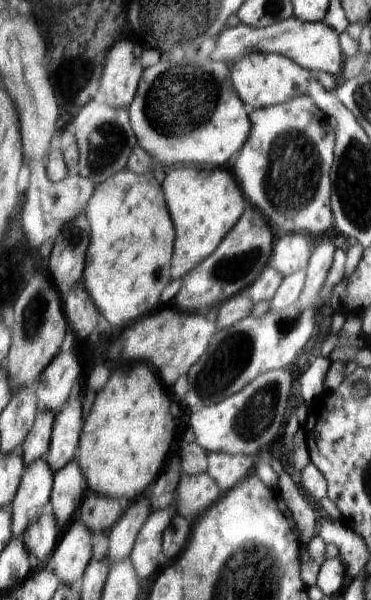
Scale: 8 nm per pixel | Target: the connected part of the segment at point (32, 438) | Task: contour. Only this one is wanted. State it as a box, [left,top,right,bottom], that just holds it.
[24,411,56,468]

